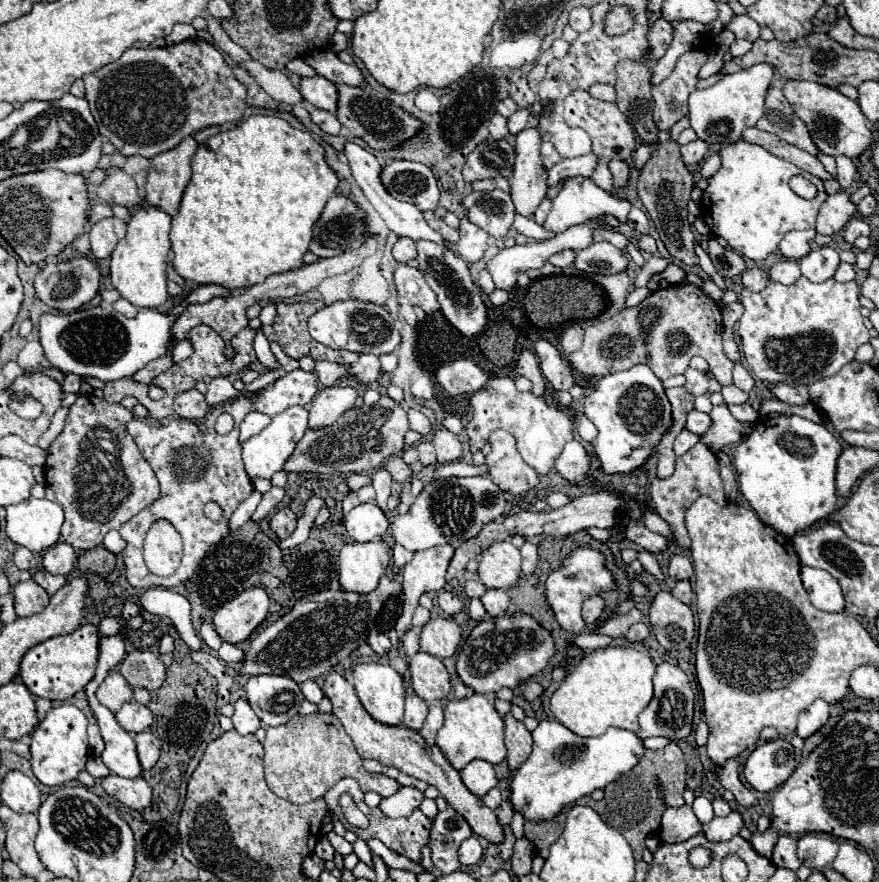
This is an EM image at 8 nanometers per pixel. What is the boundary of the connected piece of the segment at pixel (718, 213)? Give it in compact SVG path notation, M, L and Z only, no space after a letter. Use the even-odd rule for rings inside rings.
M737 140L735 144L725 146L719 154L723 164L717 170L717 174L711 176L709 186L703 192L699 204L701 216L711 228L711 232L723 238L743 258L761 262L779 248L781 238L789 230L805 230L815 226L817 210L827 198L823 190L823 182L817 176L793 166L787 160L771 156L765 148L757 144L749 144L745 140ZM793 176L803 176L811 184L815 184L817 196L813 200L805 200L797 196L789 188L789 180Z

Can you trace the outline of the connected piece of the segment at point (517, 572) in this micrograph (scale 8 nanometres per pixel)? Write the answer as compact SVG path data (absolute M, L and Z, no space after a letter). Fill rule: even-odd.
M495 542L483 554L479 562L479 580L487 588L515 588L521 578L521 554L511 542Z

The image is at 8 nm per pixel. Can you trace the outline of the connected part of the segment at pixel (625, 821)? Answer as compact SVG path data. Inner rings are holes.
M671 742L661 750L645 750L645 756L639 760L639 764L633 770L629 770L627 774L619 776L617 780L613 780L611 784L605 786L603 800L595 802L589 796L585 796L585 798L579 798L577 804L593 808L601 816L601 820L605 820L605 824L609 824L609 828L619 830L625 836L625 840L629 842L629 846L633 848L635 860L641 860L641 852L645 850L645 836L657 832L665 808L685 804L685 800L683 800L685 780L687 780L687 764L685 764L683 752L675 742ZM659 780L665 788L665 804L657 796Z

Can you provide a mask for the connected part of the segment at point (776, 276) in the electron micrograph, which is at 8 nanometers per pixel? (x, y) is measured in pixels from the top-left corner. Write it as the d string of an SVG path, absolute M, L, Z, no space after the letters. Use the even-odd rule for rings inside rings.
M781 260L781 262L775 262L769 270L769 276L771 280L775 282L781 282L781 284L795 284L801 276L799 272L799 262L797 260Z

